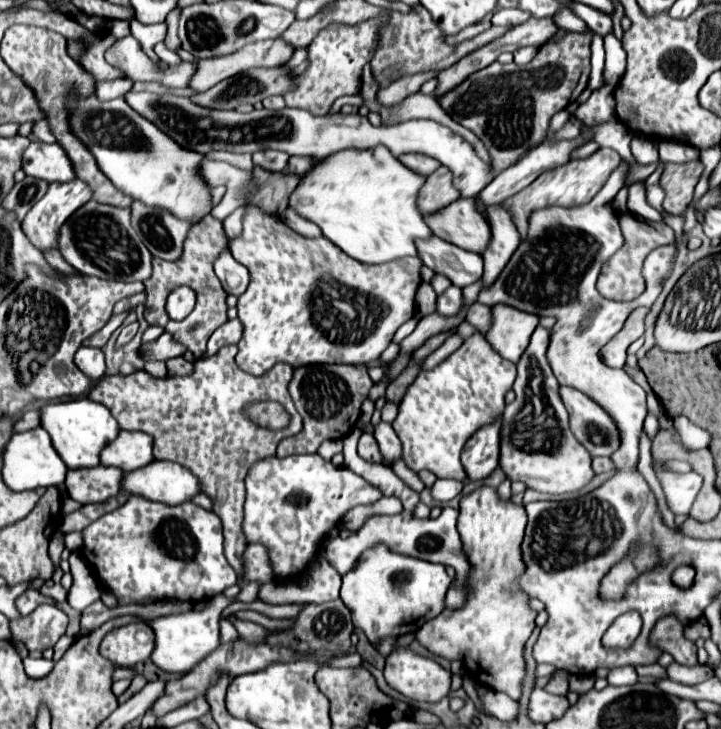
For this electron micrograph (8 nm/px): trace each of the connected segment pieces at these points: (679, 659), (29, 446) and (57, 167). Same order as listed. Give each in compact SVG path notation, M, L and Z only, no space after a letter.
M674 615L658 620L651 632L650 644L664 649L664 652L672 653L672 657L680 665L698 665L696 645L684 637L684 623L674 619Z
M38 427L32 431L24 433L12 433L10 441L4 447L4 467L2 467L2 477L4 483L12 491L26 491L26 489L38 489L38 487L50 487L50 485L60 485L64 483L68 473L66 463L60 459L56 453L50 435Z
M30 143L30 147L24 153L22 169L30 177L40 177L48 183L60 181L74 181L74 163L66 155L66 151L56 143L56 145L46 145L46 143Z

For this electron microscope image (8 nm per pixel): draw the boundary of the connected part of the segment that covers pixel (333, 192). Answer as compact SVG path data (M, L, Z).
M378 145L374 149L358 151L346 149L342 153L334 153L314 165L314 169L304 177L298 189L290 197L290 207L294 207L300 215L314 221L326 239L330 239L336 247L340 247L346 255L360 263L388 263L402 257L414 257L416 239L432 237L432 231L424 223L422 213L418 211L416 199L424 185L426 177L412 173L406 169L386 147Z

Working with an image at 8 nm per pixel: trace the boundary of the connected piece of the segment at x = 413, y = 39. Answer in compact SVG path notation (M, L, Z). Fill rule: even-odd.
M416 7L416 9L412 9L412 13L408 13L408 15L402 15L402 13L398 13L398 11L390 11L388 13L390 15L390 23L380 31L380 43L378 43L378 53L374 53L374 59L370 61L370 67L372 67L372 75L374 77L380 77L386 69L392 69L392 71L396 71L394 73L394 77L390 79L390 81L394 81L394 79L398 79L398 77L406 77L406 75L416 75L416 73L428 73L428 71L444 71L446 67L450 67L450 65L454 65L458 59L462 59L464 55L468 55L468 53L472 53L472 51L476 51L476 49L480 49L480 47L484 47L486 43L490 43L490 41L494 41L494 39L498 39L500 35L504 35L506 31L510 31L510 27L512 25L504 25L504 27L490 27L488 31L484 31L484 33L480 33L480 35L476 35L476 37L472 37L472 39L466 39L466 41L462 41L462 43L458 43L458 45L450 45L448 41L446 41L446 37L444 37L444 33L438 29L438 25L434 25L434 19L430 17L430 13L424 9L424 7Z

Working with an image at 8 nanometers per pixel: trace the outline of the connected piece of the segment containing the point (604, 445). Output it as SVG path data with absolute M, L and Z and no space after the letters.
M562 387L560 395L570 413L570 427L578 441L586 445L592 457L610 457L620 445L620 431L616 421L606 415L606 409L594 403L594 399L586 397L582 391Z

